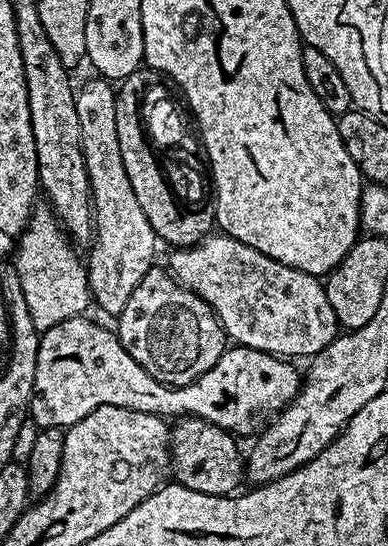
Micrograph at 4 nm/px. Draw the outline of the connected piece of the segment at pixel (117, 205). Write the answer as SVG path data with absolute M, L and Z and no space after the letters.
M93 78L74 93L84 165L90 182L90 200L94 206L94 237L89 248L90 259L85 260L86 276L93 302L119 316L124 305L128 305L128 297L132 297L132 289L140 285L144 273L148 273L155 262L156 236L152 225L148 225L148 217L144 217L144 209L140 209L136 201L136 193L132 193L128 173L124 170L124 157L120 157L120 141L116 138L115 84L109 79Z

